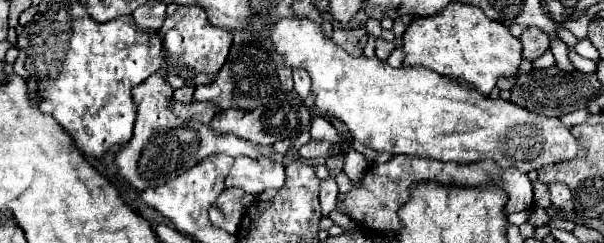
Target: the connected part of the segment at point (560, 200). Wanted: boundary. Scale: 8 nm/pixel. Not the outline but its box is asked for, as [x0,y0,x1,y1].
[549,184,573,212]

